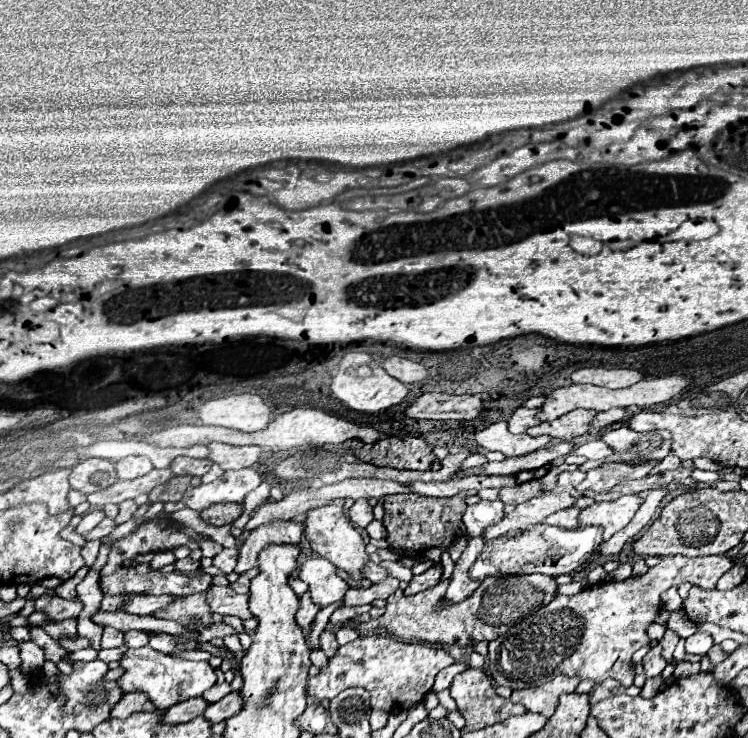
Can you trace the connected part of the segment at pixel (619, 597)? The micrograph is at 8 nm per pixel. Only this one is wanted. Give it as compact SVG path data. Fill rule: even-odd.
M666 556L660 564L648 570L644 576L632 576L622 582L604 582L594 584L576 596L556 596L548 606L540 608L532 616L524 618L520 624L512 626L508 634L498 636L490 642L490 676L496 686L508 686L512 690L520 686L538 686L540 680L552 678L552 674L566 674L566 676L578 676L582 680L594 680L596 684L614 678L624 686L632 686L634 670L630 668L632 654L650 644L650 636L646 634L646 628L654 622L658 608L660 608L660 596L670 586L690 582L694 586L700 586L704 590L716 588L718 578L730 570L732 560L724 556L700 556L700 558L686 558L686 556Z

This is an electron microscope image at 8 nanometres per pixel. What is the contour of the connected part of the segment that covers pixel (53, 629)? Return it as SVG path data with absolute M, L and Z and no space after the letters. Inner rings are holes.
M77 618L64 620L62 622L44 623L40 624L40 626L42 626L44 630L48 630L55 640L71 638L77 633Z

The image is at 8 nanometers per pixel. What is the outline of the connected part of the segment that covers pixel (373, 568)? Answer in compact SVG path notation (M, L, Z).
M368 562L368 566L364 568L364 578L370 580L370 582L378 582L378 580L384 580L388 574L384 568L380 568L378 564L374 562Z

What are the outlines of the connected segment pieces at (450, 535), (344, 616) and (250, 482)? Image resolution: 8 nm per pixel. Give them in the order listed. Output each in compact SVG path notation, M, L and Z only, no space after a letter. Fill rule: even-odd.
M461 492L452 496L452 498L420 498L416 494L392 494L392 496L384 496L382 498L382 506L384 506L384 526L388 530L388 544L390 548L400 554L400 556L408 556L412 560L432 560L434 566L430 570L426 570L420 576L414 576L408 584L408 588L404 590L406 594L418 594L422 590L428 590L432 586L436 586L442 578L442 564L440 564L440 556L450 548L450 544L458 538L466 534L466 528L462 524L462 514L466 510L465 499L468 496L476 495L477 492Z
M370 604L356 607L342 606L332 613L329 622L332 623L333 625L339 625L348 619L352 619L356 614L370 612L371 608L372 605Z
M254 468L226 470L220 478L210 484L200 484L184 492L184 504L192 510L202 510L218 502L242 504L246 494L262 482L262 476Z

